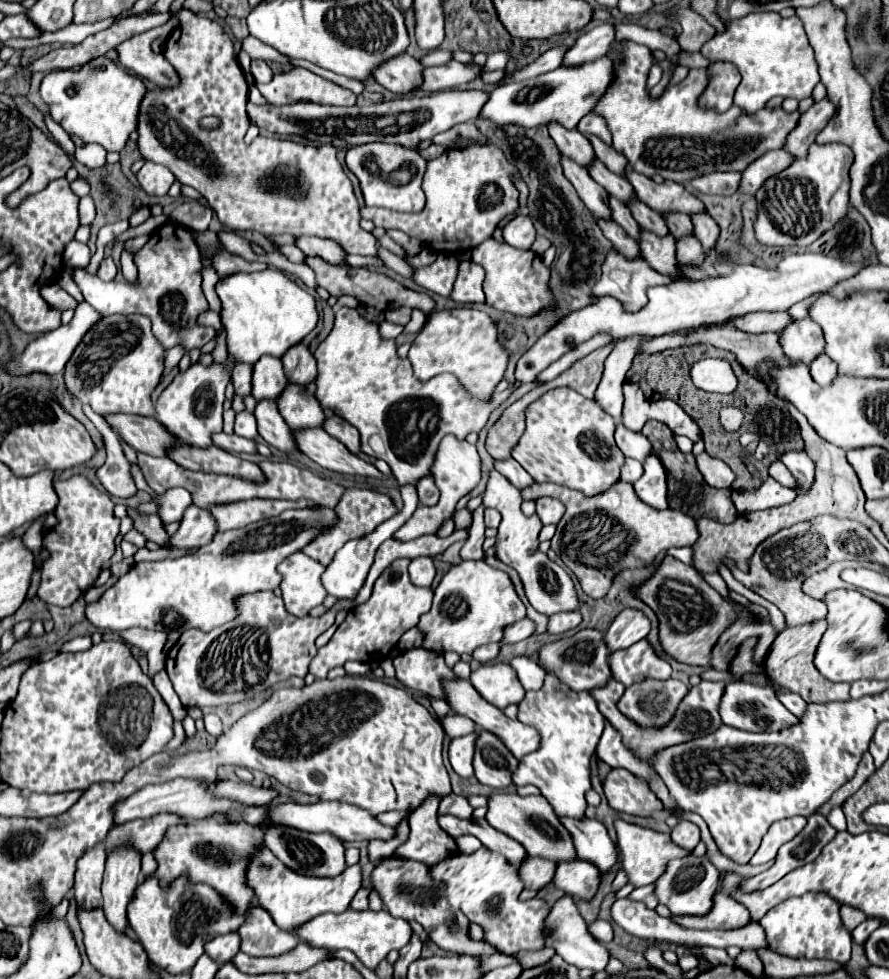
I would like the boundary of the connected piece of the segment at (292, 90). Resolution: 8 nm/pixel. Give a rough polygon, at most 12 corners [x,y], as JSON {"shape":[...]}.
{"shape":[[308,69],[258,85],[272,105],[352,107],[356,95]]}

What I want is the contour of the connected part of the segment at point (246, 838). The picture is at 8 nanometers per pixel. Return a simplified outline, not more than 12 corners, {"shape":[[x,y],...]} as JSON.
{"shape":[[224,815],[168,829],[158,877],[202,881],[244,913],[262,829]]}

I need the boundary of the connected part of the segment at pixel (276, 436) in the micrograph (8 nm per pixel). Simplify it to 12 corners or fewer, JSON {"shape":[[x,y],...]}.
{"shape":[[258,401],[254,417],[266,443],[284,453],[298,449],[276,403]]}

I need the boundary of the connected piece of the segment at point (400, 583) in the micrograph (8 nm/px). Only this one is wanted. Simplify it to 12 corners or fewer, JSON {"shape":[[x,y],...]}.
{"shape":[[396,559],[308,673],[380,663],[432,605]]}

